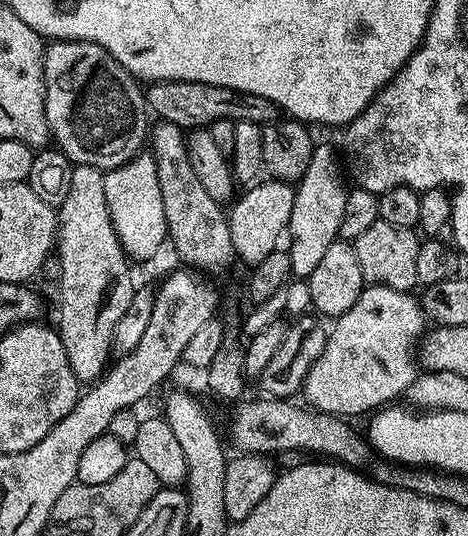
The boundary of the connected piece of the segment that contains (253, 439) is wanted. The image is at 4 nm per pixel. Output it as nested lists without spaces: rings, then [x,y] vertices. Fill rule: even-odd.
[[[260,396],[257,402],[241,401],[228,422],[228,434],[245,454],[273,456],[279,450],[305,450],[308,456],[323,456],[328,460],[353,468],[368,468],[374,451],[363,433],[356,434],[343,417],[322,414],[319,410],[295,406],[295,401]]]

